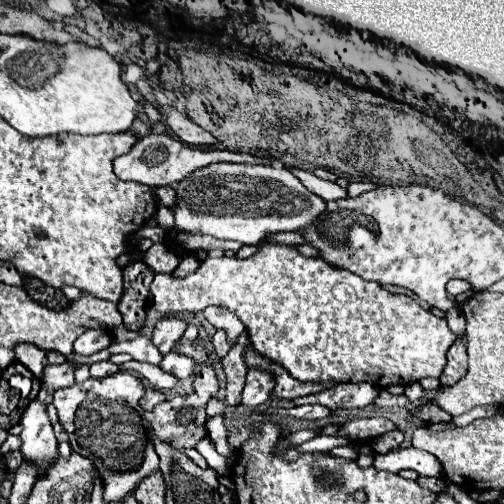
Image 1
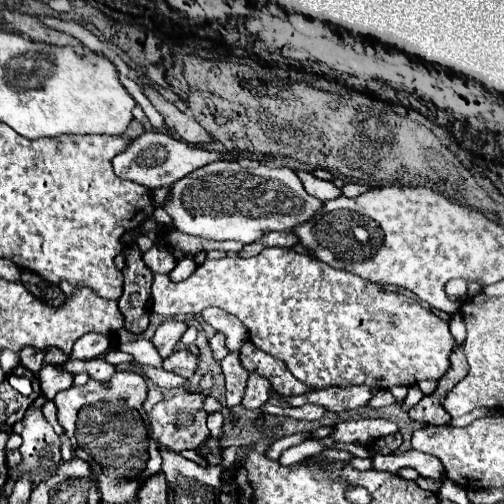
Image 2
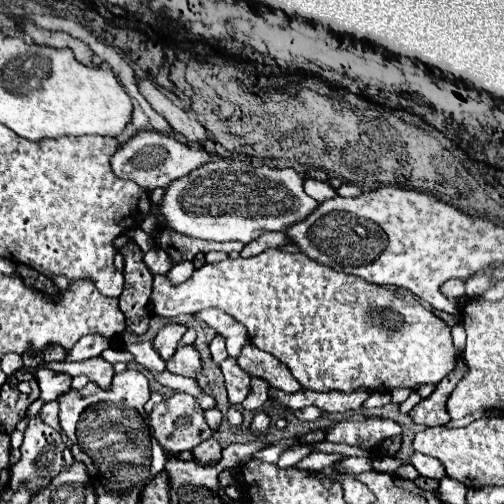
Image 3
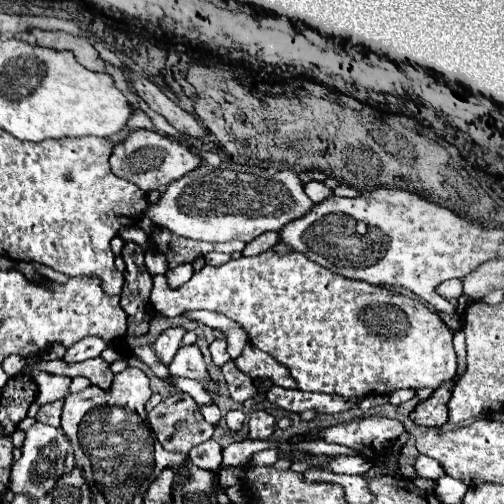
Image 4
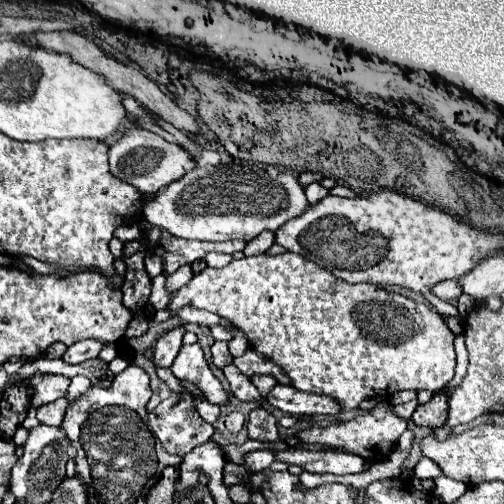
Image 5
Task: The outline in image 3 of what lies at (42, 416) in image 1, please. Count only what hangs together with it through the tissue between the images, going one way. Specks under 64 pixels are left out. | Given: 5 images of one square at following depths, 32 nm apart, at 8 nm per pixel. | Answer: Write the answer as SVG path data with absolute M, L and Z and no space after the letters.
M40 414L36 416L28 416L28 426L24 430L24 444L20 446L22 458L20 462L16 462L10 468L10 488L16 490L24 480L28 480L28 484L32 484L32 492L36 492L36 488L44 488L44 484L50 484L50 480L60 472L60 468L64 468L64 458L62 458L62 450L64 450L64 442L60 440L60 432L56 432L52 426L48 426Z

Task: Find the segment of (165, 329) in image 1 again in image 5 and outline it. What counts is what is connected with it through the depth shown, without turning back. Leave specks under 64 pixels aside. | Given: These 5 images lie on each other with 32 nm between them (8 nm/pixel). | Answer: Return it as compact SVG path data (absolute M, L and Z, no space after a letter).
M172 328L166 334L162 334L156 344L154 344L154 364L156 366L172 366L172 360L176 358L180 346L182 346L182 336L184 336L184 328Z

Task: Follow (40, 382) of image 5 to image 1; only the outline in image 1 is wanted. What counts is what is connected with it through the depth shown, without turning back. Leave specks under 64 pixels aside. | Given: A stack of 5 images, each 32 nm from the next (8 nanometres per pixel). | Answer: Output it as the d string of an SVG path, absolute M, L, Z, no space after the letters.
M70 362L58 366L46 366L42 384L46 386L48 394L52 394L56 388L66 388L68 384L74 384L74 366Z

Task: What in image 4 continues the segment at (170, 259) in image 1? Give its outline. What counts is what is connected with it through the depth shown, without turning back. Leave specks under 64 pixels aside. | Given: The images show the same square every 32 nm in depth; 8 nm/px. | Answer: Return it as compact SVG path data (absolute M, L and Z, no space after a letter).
M148 250L148 256L146 256L146 268L152 276L156 274L166 274L168 272L168 260L162 252L156 252L156 250Z

